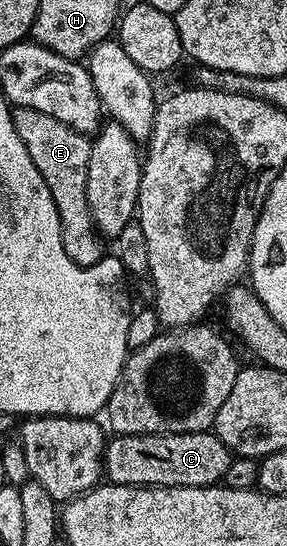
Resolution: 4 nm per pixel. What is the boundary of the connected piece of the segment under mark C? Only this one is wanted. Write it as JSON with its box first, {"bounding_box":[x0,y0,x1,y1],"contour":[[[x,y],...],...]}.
{"bounding_box":[104,431,232,487],"contour":[[[210,431],[179,435],[114,435],[104,452],[104,475],[111,483],[133,487],[213,487],[222,483],[232,453]]]}

